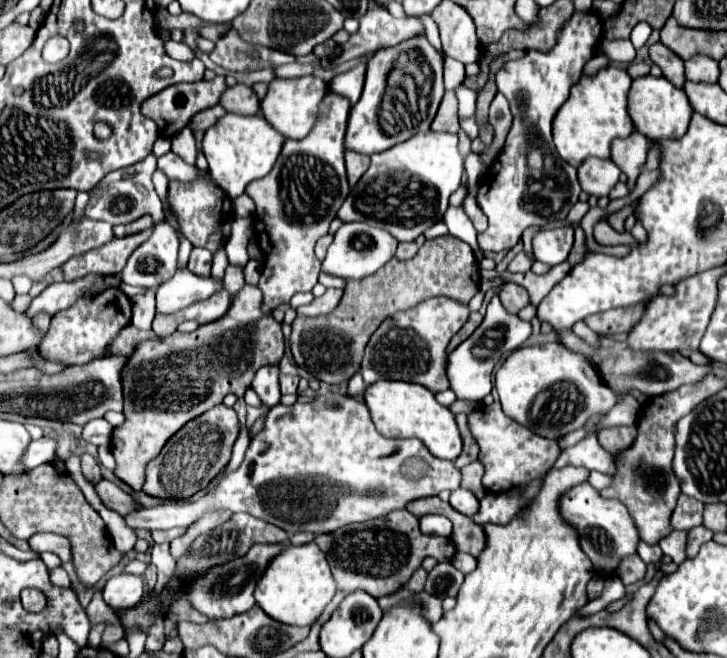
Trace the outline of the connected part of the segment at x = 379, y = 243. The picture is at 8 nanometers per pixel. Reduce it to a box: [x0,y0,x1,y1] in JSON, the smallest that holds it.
[322,223,398,279]

